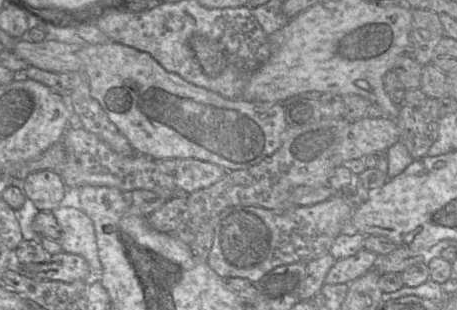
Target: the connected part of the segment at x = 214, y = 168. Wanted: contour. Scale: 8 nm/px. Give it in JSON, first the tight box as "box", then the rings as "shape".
{"box":[173,158,227,194],"shape":[[[187,158],[179,161],[173,175],[177,188],[189,194],[210,187],[222,179],[226,173],[227,170],[219,165]]]}

